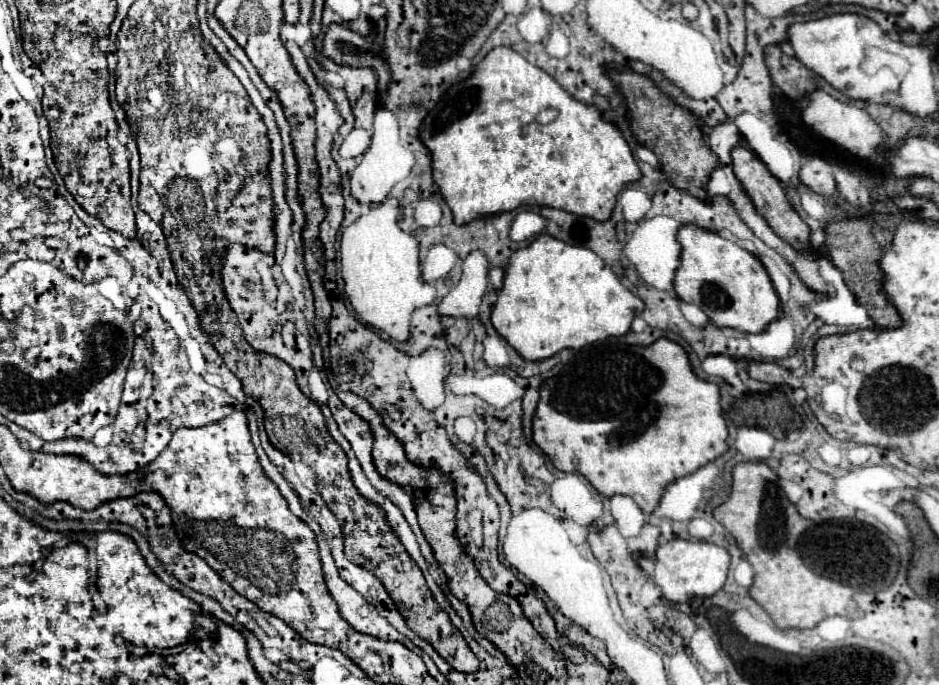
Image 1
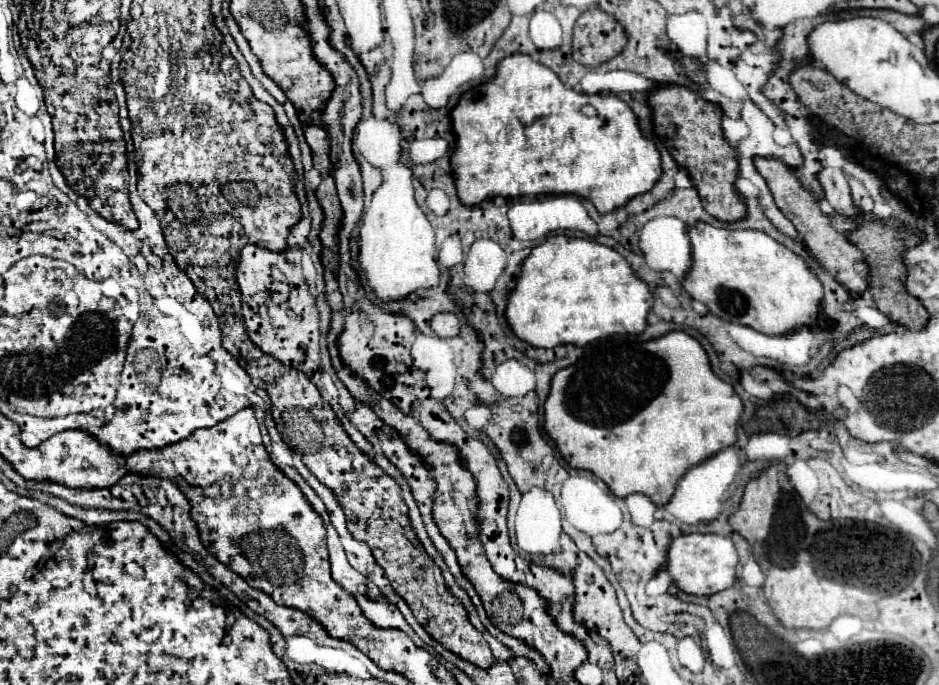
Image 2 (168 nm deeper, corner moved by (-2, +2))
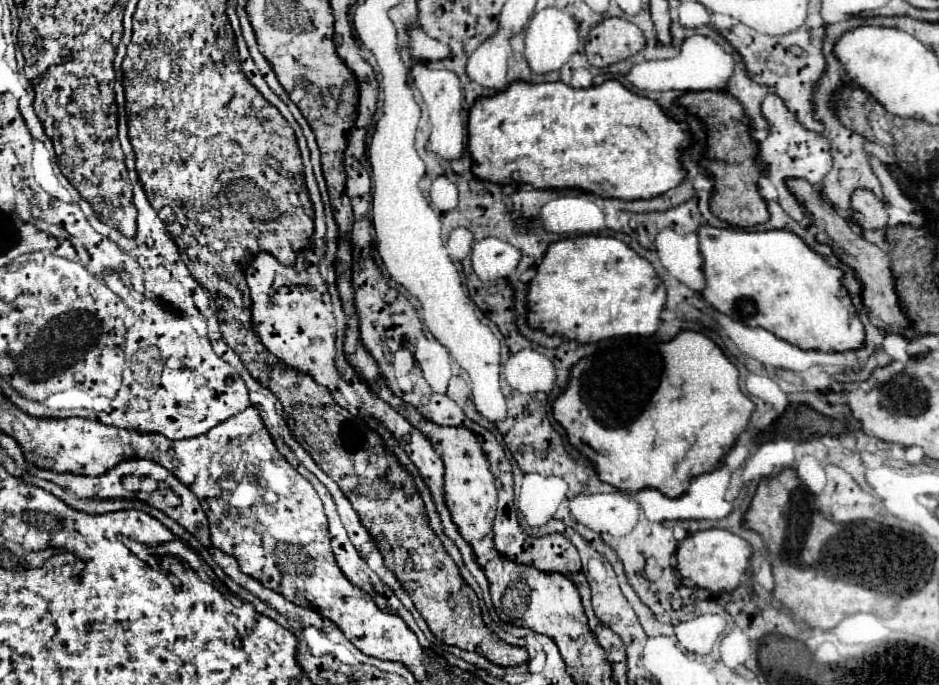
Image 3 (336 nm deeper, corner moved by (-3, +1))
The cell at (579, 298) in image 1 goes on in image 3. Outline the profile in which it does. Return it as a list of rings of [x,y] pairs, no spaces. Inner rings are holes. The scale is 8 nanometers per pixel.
[[[580,235],[552,243],[528,289],[528,323],[548,335],[564,335],[578,343],[610,337],[650,337],[660,327],[666,287],[652,263],[624,241],[602,235]]]

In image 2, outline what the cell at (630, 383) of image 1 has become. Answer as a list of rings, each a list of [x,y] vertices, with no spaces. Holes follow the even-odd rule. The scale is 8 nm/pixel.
[[[669,332],[661,338],[655,340],[647,340],[647,342],[629,342],[629,340],[617,340],[617,338],[605,338],[599,342],[593,342],[587,352],[579,358],[579,362],[559,370],[553,380],[551,380],[551,392],[545,400],[545,432],[549,434],[549,438],[557,444],[561,456],[567,460],[567,464],[571,468],[579,468],[579,470],[589,470],[593,472],[597,478],[601,478],[609,490],[619,496],[625,498],[629,494],[645,494],[649,496],[657,506],[665,506],[669,502],[669,498],[675,492],[675,484],[677,480],[695,464],[703,462],[705,458],[729,448],[735,444],[737,440],[737,420],[743,412],[743,404],[741,398],[733,392],[733,386],[723,382],[721,378],[717,378],[709,366],[709,358],[705,354],[705,350],[701,348],[701,344],[691,338],[685,332]]]

